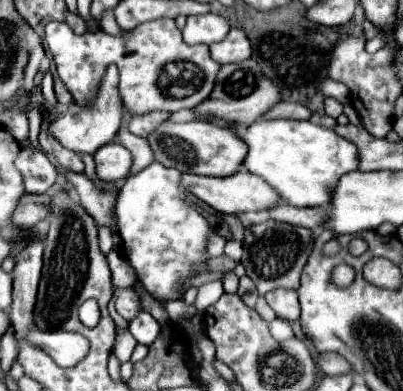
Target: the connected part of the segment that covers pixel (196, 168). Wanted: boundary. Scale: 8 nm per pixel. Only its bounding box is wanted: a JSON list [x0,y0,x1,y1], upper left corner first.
[148,120,248,178]

